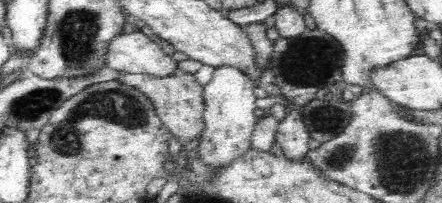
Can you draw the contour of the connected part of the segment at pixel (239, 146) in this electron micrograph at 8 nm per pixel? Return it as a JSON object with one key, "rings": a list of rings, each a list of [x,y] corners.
{"rings":[[[222,64],[215,68],[212,79],[203,86],[205,128],[200,133],[198,156],[210,166],[218,167],[232,161],[251,147],[251,135],[259,120],[255,106],[254,81],[238,66]]]}

